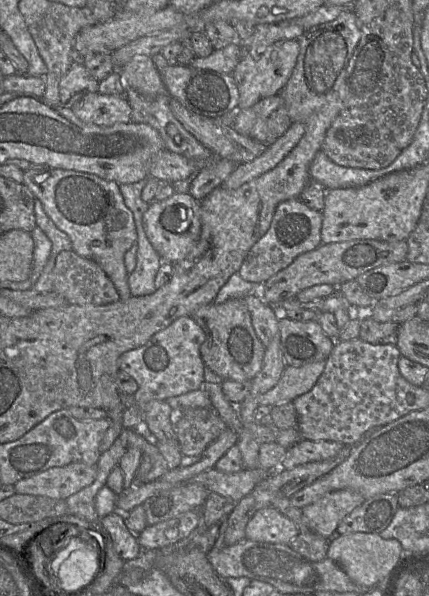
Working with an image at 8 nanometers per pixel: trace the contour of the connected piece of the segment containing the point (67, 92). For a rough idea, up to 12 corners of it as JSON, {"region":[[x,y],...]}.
{"region":[[74,60],[59,83],[59,103],[67,108],[87,92],[97,80]]}

